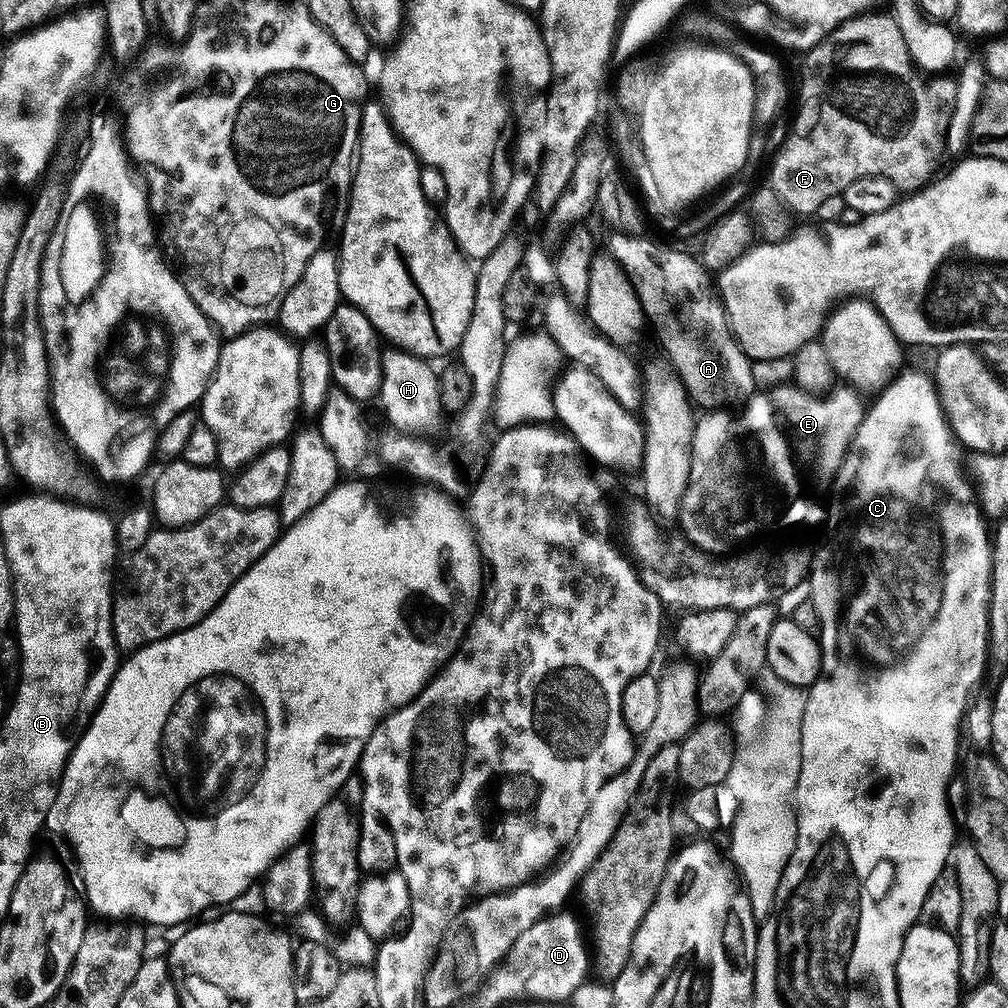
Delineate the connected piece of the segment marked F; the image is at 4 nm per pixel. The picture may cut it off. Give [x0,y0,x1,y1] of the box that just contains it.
[770,10,946,217]

